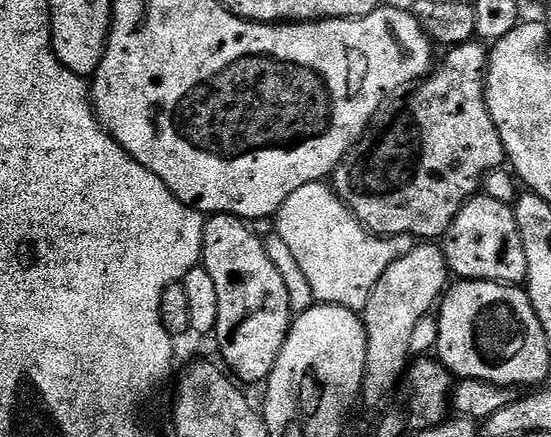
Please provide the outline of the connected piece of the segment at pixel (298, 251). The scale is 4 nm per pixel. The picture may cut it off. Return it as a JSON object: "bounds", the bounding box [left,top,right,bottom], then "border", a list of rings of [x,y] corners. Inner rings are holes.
{"bounds":[273,182,413,310],"border":[[[327,182],[306,184],[301,190],[293,190],[279,207],[273,223],[274,231],[285,238],[290,252],[301,265],[316,301],[356,310],[366,308],[381,274],[413,247],[410,236],[378,236],[368,230]]]}

